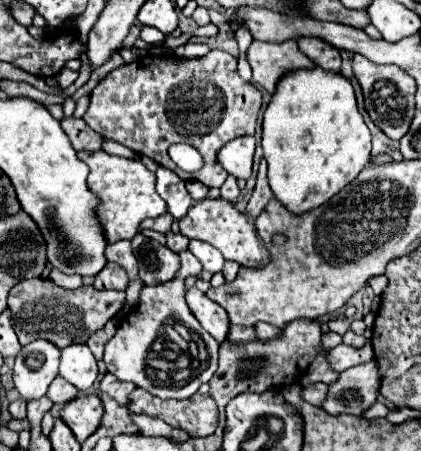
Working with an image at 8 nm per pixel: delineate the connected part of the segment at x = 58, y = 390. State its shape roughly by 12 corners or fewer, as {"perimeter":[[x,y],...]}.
{"perimeter":[[56,376],[48,396],[56,404],[66,404],[78,396],[78,388]]}

